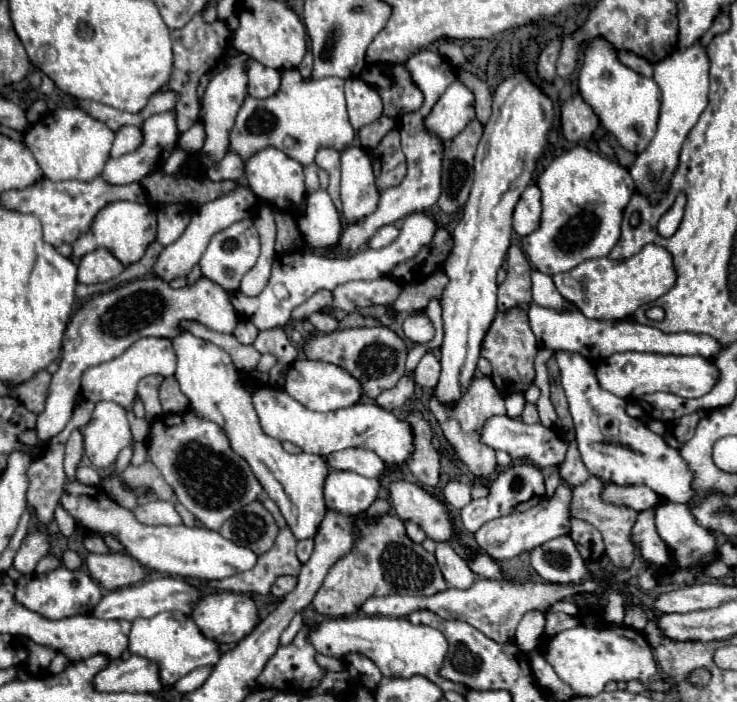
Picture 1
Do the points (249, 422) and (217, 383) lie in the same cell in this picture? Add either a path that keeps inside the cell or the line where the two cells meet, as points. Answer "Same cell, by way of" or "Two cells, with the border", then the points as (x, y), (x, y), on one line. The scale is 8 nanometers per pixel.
Same cell, by way of (231, 402)

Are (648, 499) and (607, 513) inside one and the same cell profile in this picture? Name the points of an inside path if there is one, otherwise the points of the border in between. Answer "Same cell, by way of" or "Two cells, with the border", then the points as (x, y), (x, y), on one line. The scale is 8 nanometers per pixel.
Two cells, with the border (606, 483), (605, 489), (602, 493), (603, 500), (606, 501), (606, 503), (627, 505), (629, 508), (634, 508), (638, 513)

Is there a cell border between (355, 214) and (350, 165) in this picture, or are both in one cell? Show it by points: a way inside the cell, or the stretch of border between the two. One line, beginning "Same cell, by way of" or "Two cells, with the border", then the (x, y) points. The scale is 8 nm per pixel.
Same cell, by way of (352, 190)

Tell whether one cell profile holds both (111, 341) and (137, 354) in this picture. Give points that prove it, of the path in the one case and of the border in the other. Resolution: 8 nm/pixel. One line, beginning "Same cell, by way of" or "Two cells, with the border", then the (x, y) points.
Two cells, with the border (98, 366), (103, 364), (103, 362), (109, 362), (109, 360), (121, 356), (127, 348), (130, 348), (141, 338), (160, 338)

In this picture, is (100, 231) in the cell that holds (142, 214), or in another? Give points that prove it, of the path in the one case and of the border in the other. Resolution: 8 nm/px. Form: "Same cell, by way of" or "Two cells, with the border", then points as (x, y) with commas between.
Same cell, by way of (121, 223)

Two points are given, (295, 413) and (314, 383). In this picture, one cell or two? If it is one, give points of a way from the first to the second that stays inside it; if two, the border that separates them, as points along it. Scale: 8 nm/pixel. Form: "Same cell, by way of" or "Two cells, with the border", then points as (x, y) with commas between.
Two cells, with the border (284, 389), (289, 396), (298, 400), (305, 408), (322, 413), (340, 410), (341, 408), (350, 408), (364, 400)

